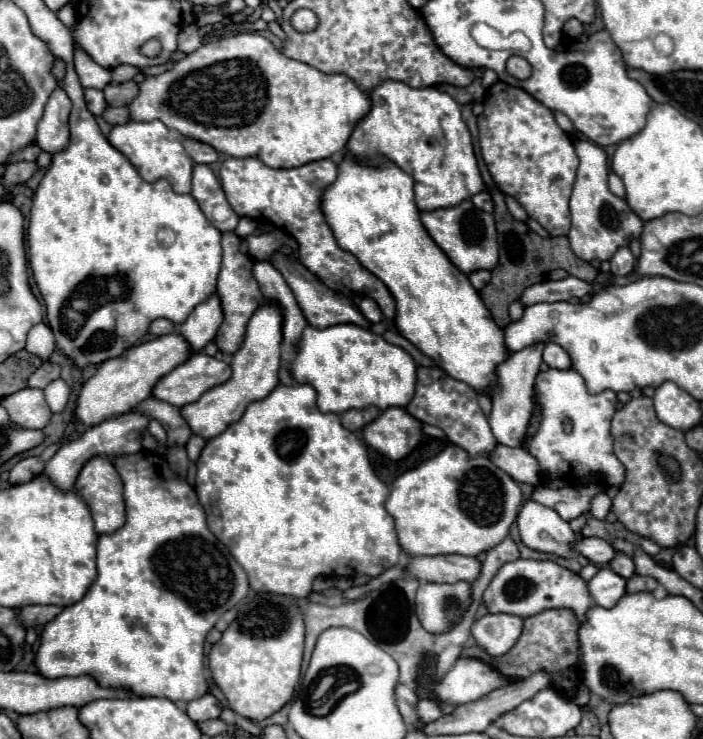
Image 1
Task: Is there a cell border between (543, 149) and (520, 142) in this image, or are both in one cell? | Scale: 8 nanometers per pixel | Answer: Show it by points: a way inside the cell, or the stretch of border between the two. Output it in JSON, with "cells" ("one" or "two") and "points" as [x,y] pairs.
{"cells":"one","points":[[522,133],[516,139]]}

